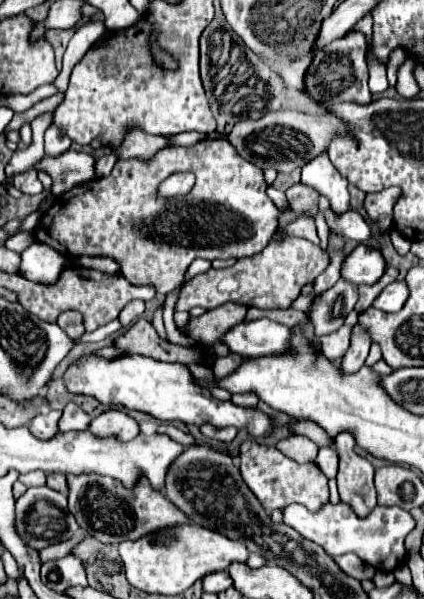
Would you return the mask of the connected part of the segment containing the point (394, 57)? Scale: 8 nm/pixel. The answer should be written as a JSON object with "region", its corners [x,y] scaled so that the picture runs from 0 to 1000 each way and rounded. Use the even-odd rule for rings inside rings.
{"region":[[[934,80],[922,87],[910,112],[913,132],[922,145],[929,145],[934,142],[936,119],[943,109],[960,98],[960,95],[960,88],[946,80]]]}

